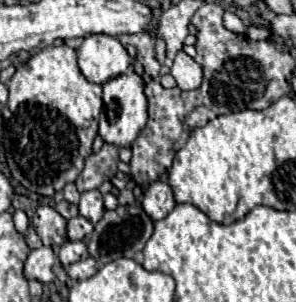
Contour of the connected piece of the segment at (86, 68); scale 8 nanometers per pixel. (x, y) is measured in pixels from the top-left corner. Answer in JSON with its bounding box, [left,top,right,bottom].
[77,34,131,84]

